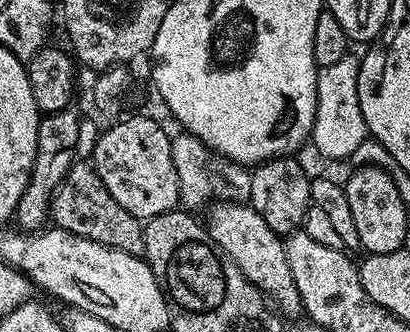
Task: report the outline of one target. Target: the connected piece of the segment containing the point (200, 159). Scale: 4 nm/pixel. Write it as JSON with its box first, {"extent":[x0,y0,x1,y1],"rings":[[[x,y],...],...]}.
{"extent":[170,131,252,211],"rings":[[[176,131],[176,133],[173,132],[171,134],[171,138],[170,155],[174,155],[174,171],[178,171],[180,205],[183,206],[183,208],[188,208],[188,211],[196,211],[192,209],[202,208],[211,197],[220,197],[216,199],[227,198],[227,200],[232,203],[244,203],[249,200],[252,175],[245,166],[240,165],[236,161],[227,161],[226,158],[220,156],[219,153],[216,153],[210,147],[206,147],[206,143],[202,143],[202,139],[198,139],[192,133]]]}

